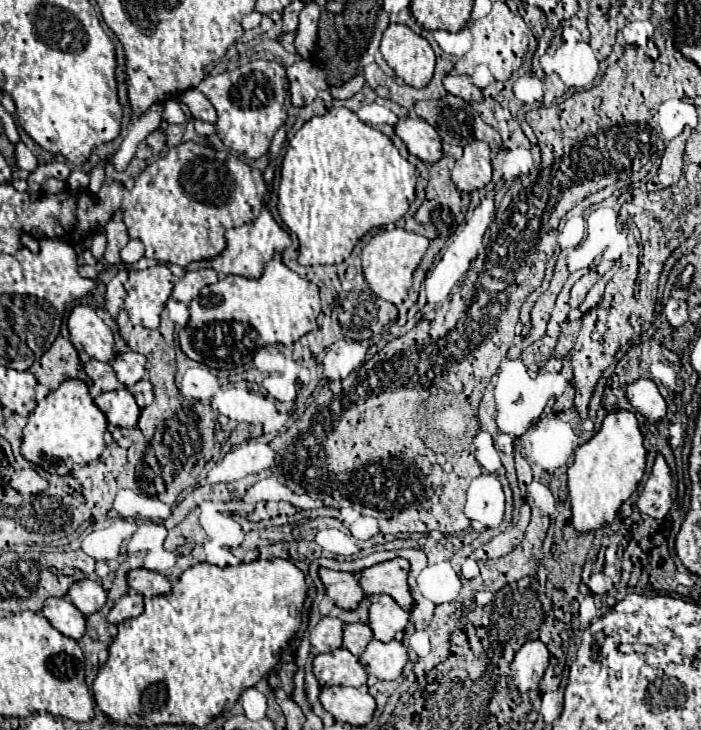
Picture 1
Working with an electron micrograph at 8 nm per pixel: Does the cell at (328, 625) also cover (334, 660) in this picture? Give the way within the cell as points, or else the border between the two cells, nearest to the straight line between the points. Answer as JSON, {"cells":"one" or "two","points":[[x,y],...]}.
{"cells":"two","points":[[315,656],[320,655],[321,653],[328,653],[329,651],[334,651],[335,649],[340,649],[342,646]]}

